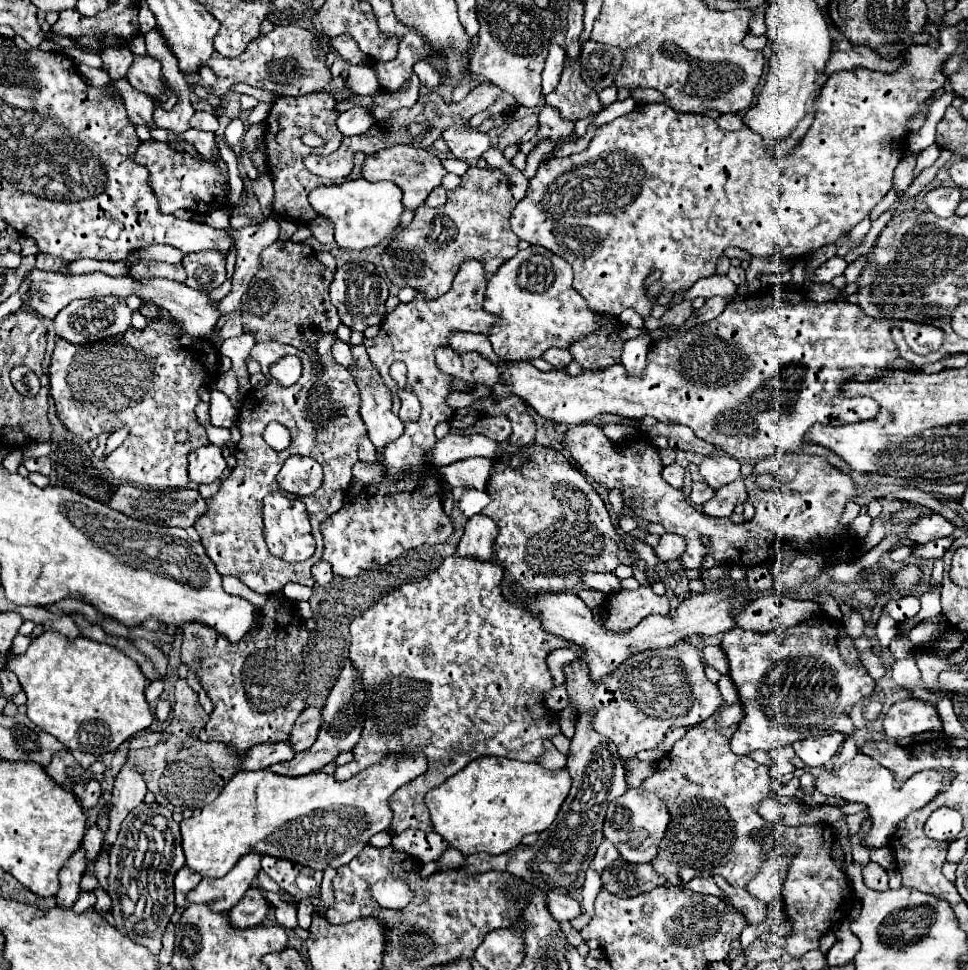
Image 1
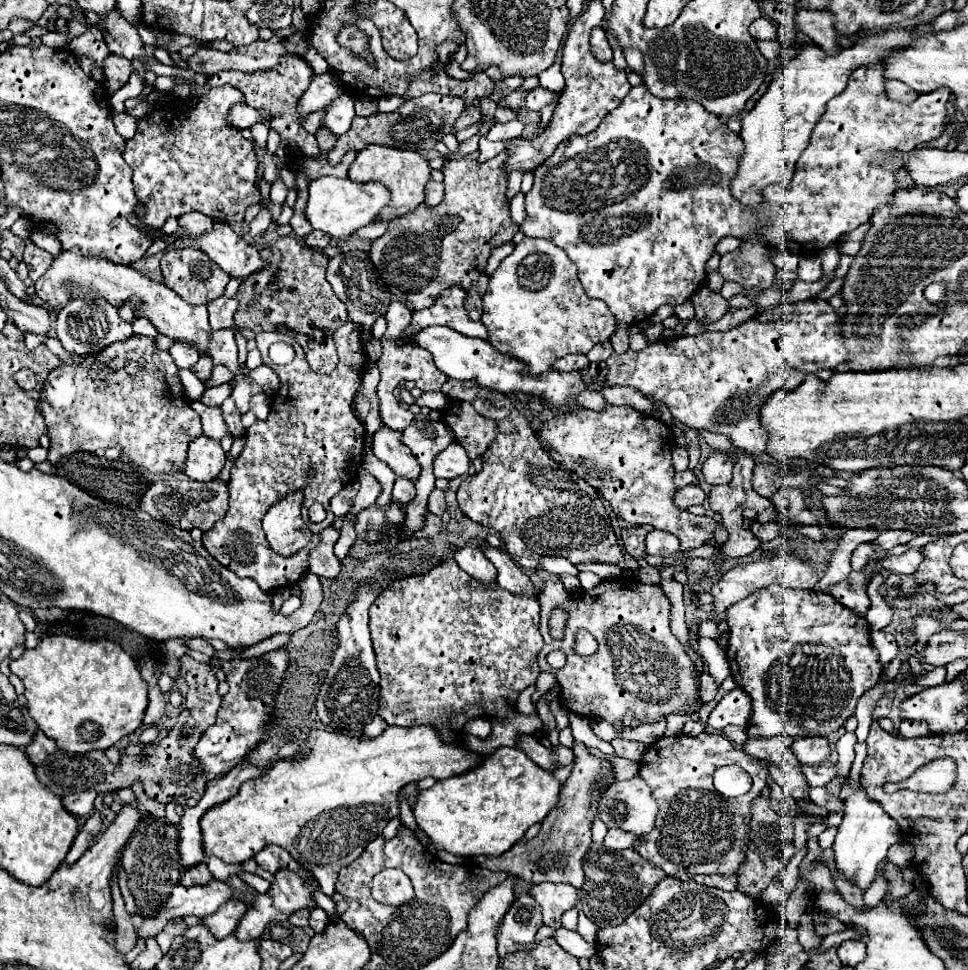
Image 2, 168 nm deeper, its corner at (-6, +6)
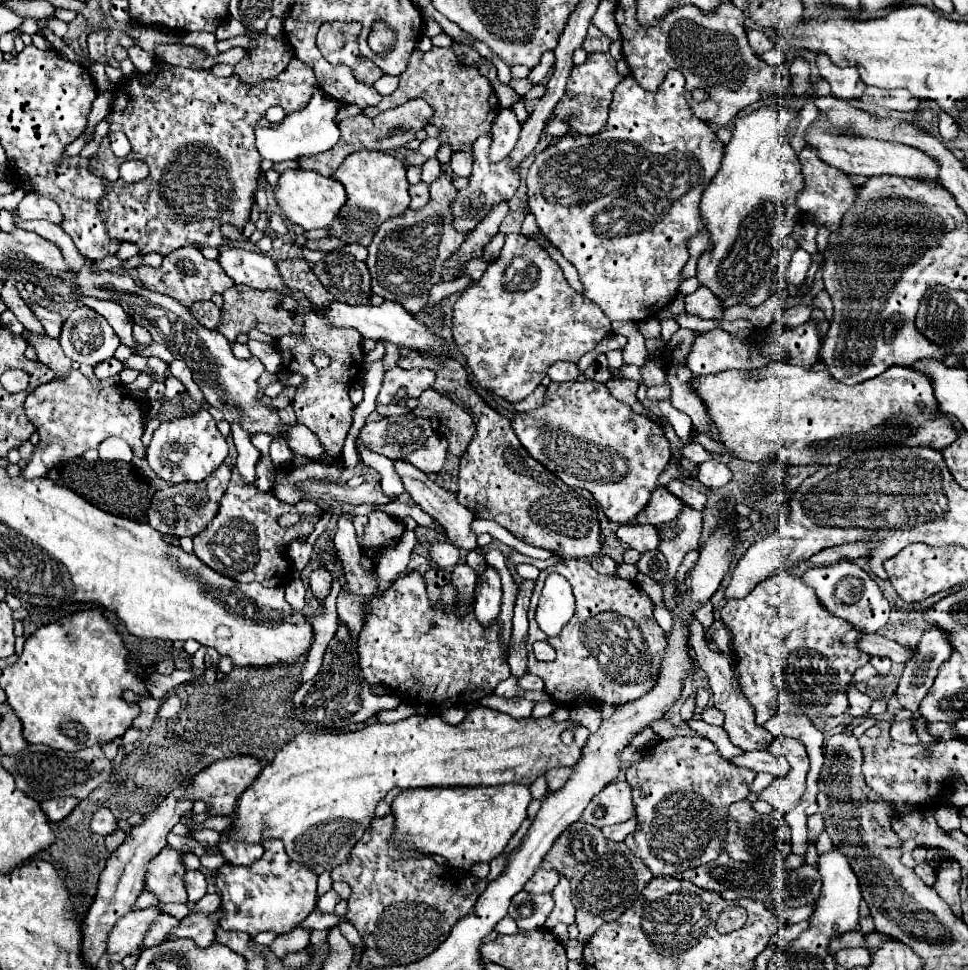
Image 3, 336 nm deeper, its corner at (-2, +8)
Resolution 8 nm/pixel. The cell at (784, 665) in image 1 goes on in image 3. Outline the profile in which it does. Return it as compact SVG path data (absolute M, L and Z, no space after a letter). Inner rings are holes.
M777 570L773 578L759 582L753 592L743 600L727 600L721 608L721 620L733 636L733 664L741 692L753 704L757 724L763 726L780 708L787 715L805 715L811 722L823 722L827 718L841 716L849 708L847 688L857 668L869 662L869 654L861 652L857 642L861 632L853 630L849 622L833 616L817 598L817 594L801 582L799 576ZM781 698L791 698L795 704L779 705Z

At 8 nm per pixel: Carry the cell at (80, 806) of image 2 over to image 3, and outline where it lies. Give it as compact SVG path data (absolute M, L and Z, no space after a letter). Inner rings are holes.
M55 798L55 800L47 800L43 802L43 810L45 810L45 816L51 820L51 822L57 822L61 818L67 818L73 810L73 806L77 806L79 800L75 798Z

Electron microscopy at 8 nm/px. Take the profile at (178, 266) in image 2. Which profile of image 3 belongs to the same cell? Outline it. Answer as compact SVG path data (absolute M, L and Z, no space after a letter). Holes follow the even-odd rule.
M183 246L173 250L171 254L167 254L163 258L163 264L159 268L151 268L151 266L139 266L137 268L137 276L139 280L153 292L161 292L167 294L171 298L175 298L177 302L181 302L183 306L193 306L195 302L201 300L211 300L213 294L223 294L227 288L233 286L233 280L221 272L221 266L217 266L215 260L209 260L201 254L201 250L197 246Z

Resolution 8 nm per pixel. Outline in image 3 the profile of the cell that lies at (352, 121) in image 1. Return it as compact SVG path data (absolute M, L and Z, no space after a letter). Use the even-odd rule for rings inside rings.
M325 92L313 94L311 102L297 112L291 112L279 128L257 128L257 150L265 160L275 162L285 162L285 160L299 160L309 154L319 154L329 148L333 148L339 142L339 126L335 122L337 114L341 110L341 102L335 98L329 98Z

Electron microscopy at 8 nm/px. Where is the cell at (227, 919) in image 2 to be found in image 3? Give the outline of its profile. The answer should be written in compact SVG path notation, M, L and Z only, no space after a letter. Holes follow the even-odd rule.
M221 908L217 912L211 912L211 914L193 912L181 920L179 928L173 930L173 934L169 938L191 938L191 940L195 940L197 946L207 948L215 942L215 930L219 926L221 916L223 916Z

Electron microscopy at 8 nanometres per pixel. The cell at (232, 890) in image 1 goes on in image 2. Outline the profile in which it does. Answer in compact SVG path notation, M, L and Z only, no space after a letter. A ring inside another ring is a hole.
M211 880L207 886L191 888L177 884L177 888L173 888L173 892L169 894L169 900L165 900L165 904L161 904L161 908L157 908L153 916L147 916L143 924L137 928L137 940L147 940L149 936L155 938L171 918L183 918L187 914L205 918L213 914L229 898L231 888L219 880Z

